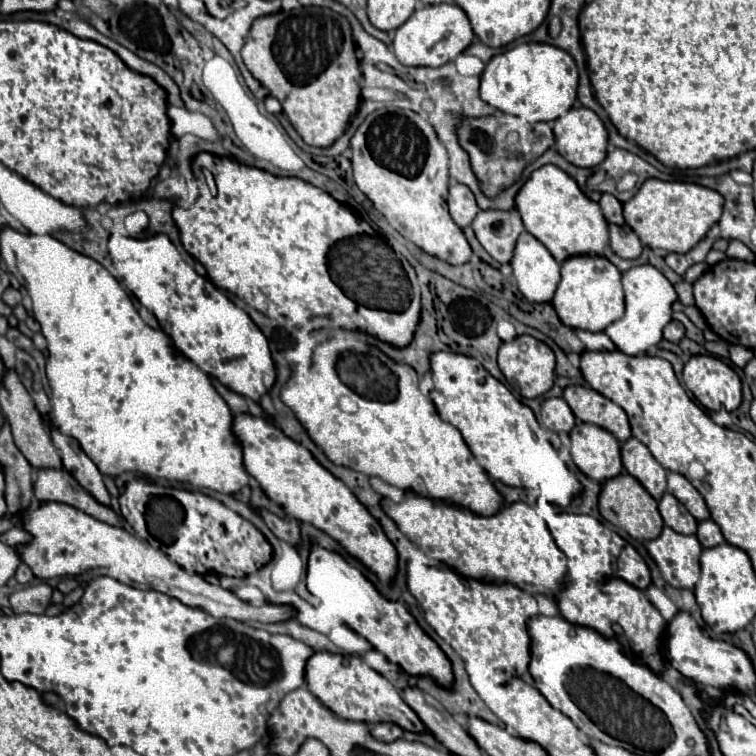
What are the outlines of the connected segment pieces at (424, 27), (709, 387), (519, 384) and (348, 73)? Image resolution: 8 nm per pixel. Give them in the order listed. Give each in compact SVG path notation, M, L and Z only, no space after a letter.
M433 4L413 12L413 16L397 28L393 38L393 52L405 66L443 66L455 60L471 42L475 34L467 14L455 4Z
M691 356L683 370L685 386L711 412L733 412L741 404L741 380L715 356Z
M517 336L513 342L503 342L497 362L503 376L523 398L537 398L549 392L555 382L555 354L545 342L539 342L533 336Z
M329 8L281 10L257 18L241 50L241 58L269 94L281 102L283 112L305 144L331 146L359 108L361 70L351 26L345 16Z

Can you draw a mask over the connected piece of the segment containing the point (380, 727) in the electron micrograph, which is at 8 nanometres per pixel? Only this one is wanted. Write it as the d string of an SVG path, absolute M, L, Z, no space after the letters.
M375 724L371 728L371 734L377 738L377 740L383 740L383 742L393 742L397 738L403 736L403 730L397 726L397 724Z

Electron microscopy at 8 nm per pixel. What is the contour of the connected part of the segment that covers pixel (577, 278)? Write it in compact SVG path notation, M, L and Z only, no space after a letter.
M591 254L571 256L561 264L561 282L557 286L551 304L565 326L601 332L611 322L619 320L625 312L621 272L605 256L591 256Z

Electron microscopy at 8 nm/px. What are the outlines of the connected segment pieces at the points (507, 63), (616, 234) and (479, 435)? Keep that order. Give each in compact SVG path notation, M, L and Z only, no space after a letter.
M519 44L493 56L481 74L481 100L489 106L521 116L527 122L551 122L563 116L577 100L577 64L569 52L551 44Z
M609 224L609 246L621 258L637 258L641 254L641 240L629 226Z
M437 352L431 356L431 374L435 388L429 398L439 416L461 432L475 460L493 480L533 490L561 508L575 504L583 490L581 482L559 456L557 448L547 440L533 410L521 404L499 380L495 380L479 360L463 354Z

